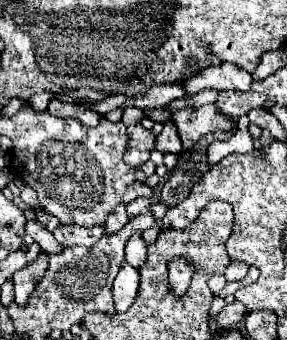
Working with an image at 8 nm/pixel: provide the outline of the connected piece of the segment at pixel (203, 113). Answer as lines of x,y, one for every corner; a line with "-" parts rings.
216,104
200,106
196,110
194,108
178,110
174,112
172,122
178,128
184,150
196,146
210,132
230,132
236,128
236,120
230,116
222,116

